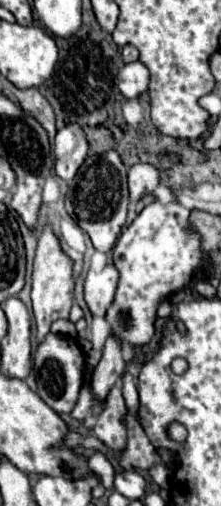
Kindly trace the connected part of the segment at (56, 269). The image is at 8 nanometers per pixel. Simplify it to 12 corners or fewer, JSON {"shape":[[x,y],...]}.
{"shape":[[52,225],[40,227],[32,311],[36,339],[68,319],[74,261]]}

